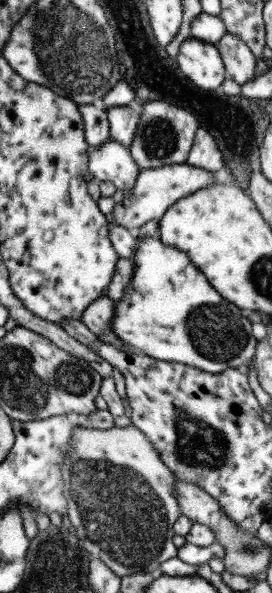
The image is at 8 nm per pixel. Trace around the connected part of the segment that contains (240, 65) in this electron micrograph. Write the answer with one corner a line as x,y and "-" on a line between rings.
223,33
215,47
223,62
226,78
232,80
236,86
251,79
255,57
238,37

